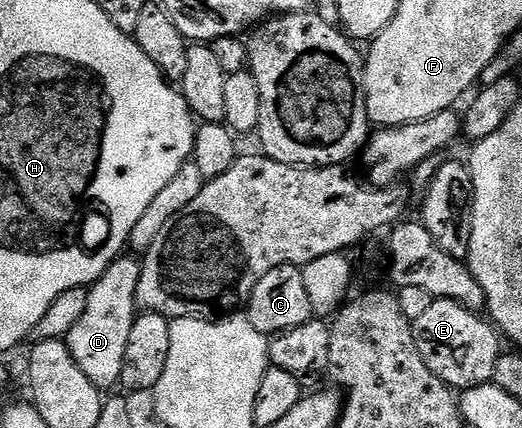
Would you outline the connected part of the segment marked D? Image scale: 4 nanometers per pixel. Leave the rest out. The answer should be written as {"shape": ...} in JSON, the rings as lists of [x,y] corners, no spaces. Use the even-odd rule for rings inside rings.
{"shape":[[[119,257],[89,287],[87,310],[79,317],[75,329],[67,337],[73,360],[87,373],[87,377],[99,389],[116,384],[123,373],[123,353],[127,353],[127,336],[131,334],[133,320],[139,314],[137,290],[141,276],[141,264],[135,258]]]}

